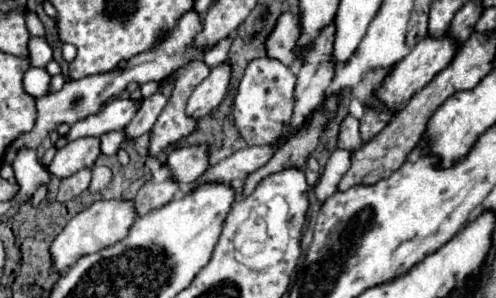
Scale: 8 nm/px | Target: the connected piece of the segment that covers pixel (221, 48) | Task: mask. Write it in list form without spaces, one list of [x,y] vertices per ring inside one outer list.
[[[232,32],[232,34],[226,36],[224,40],[220,40],[208,54],[204,54],[204,62],[206,62],[210,68],[214,68],[216,64],[222,64],[222,62],[226,60],[226,56],[228,56],[228,48],[230,48],[230,44],[232,44],[234,38],[236,38],[236,32]]]

